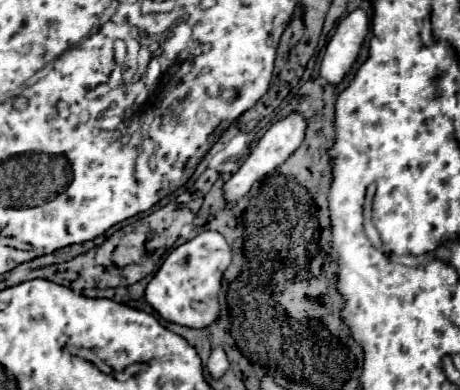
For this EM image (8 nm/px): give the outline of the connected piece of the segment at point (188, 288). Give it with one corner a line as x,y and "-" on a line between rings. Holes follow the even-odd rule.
202,231
194,239
170,251
146,287
146,301
170,323
200,329
218,318
218,293
222,275
232,261
230,247
218,231
-
178,285
178,287
176,287

